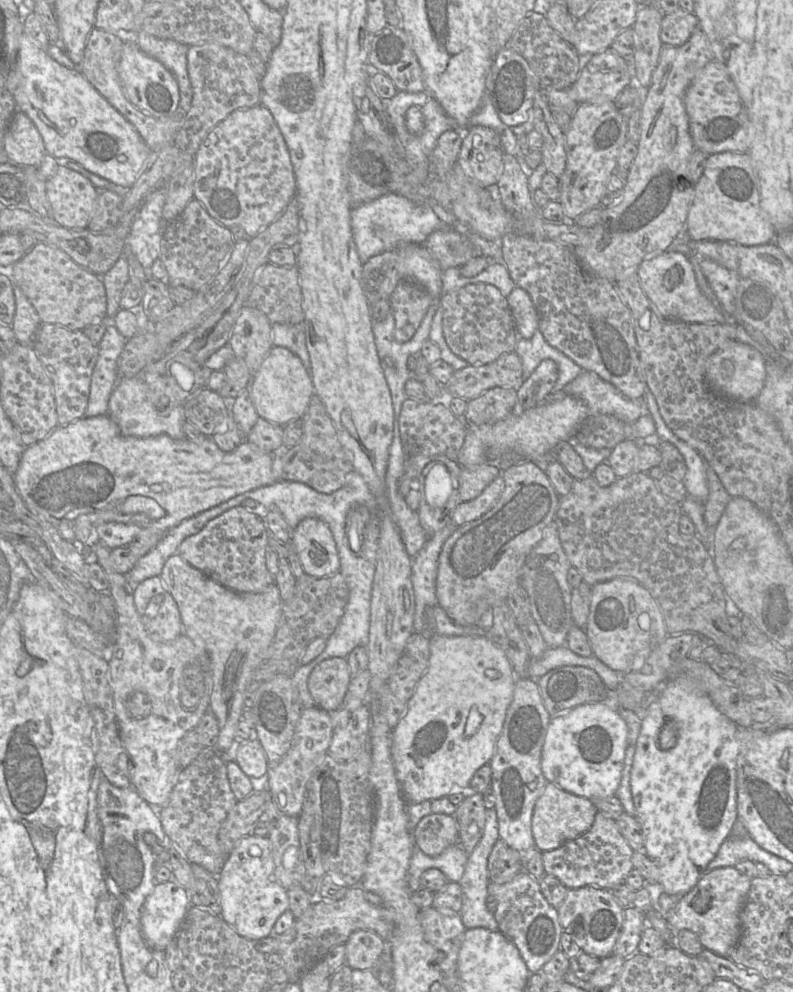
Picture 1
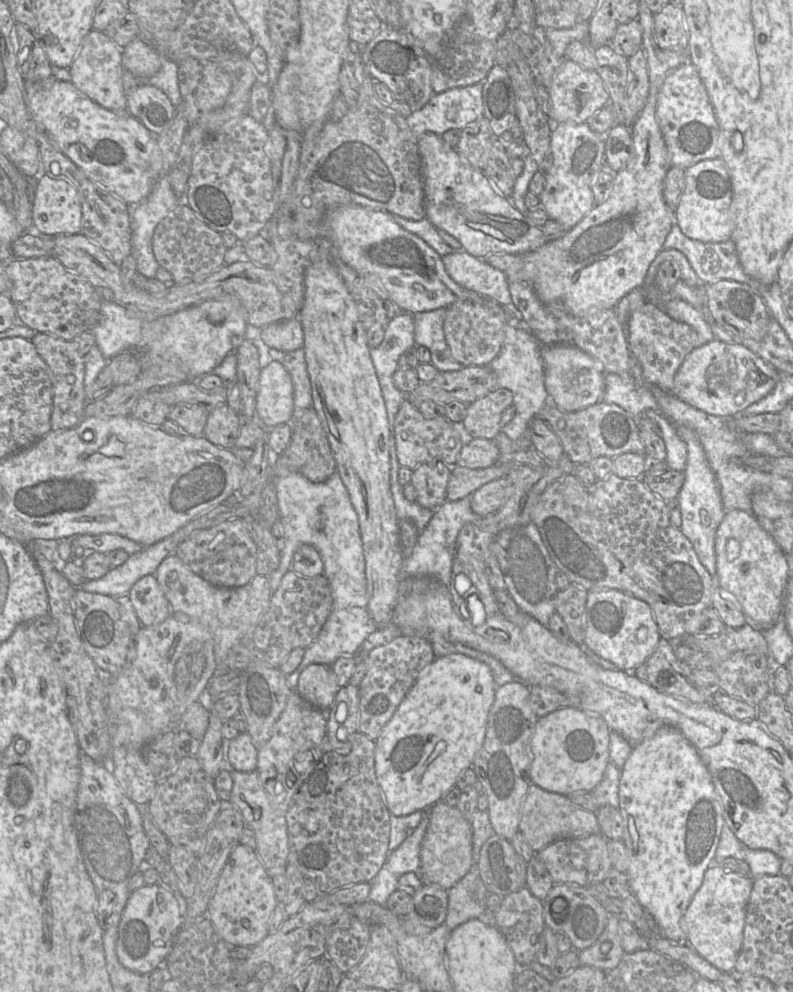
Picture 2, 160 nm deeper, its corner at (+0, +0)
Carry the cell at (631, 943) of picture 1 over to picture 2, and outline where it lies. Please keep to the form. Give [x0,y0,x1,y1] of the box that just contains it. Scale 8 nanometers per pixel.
[578,915,625,972]

